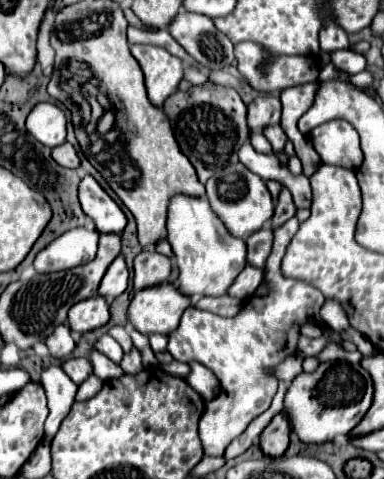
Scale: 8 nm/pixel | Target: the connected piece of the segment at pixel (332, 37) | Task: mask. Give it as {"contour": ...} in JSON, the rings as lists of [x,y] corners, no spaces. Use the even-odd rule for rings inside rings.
{"contour":[[[325,16],[325,20],[323,20],[323,28],[319,32],[319,42],[321,42],[323,52],[349,48],[349,40],[347,40],[345,30],[331,16]]]}

